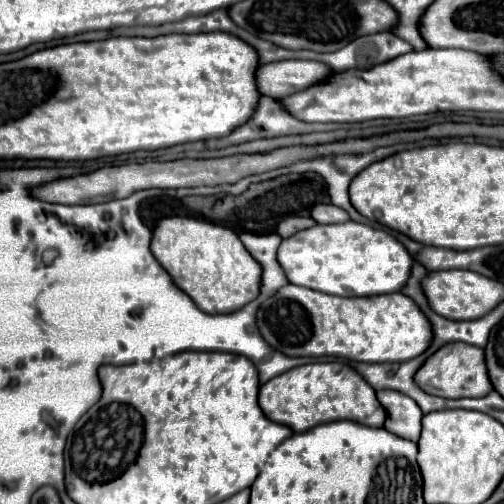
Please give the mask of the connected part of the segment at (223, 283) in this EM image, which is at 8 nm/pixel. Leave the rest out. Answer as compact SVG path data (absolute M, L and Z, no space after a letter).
M189 216L163 218L153 230L151 252L173 278L175 286L207 314L239 310L253 296L259 296L261 266L251 258L237 234L225 226Z

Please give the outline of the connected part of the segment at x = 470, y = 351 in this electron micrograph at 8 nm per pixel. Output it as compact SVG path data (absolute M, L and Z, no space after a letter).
M445 344L437 352L433 352L417 370L415 384L431 394L441 398L479 398L487 396L493 388L485 368L483 350L471 344Z

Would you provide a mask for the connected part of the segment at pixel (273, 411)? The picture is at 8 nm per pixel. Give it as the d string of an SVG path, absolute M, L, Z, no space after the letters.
M343 362L305 364L271 378L259 388L259 408L263 408L269 420L285 424L293 432L305 432L333 420L357 420L371 428L383 428L385 422L385 410L381 408L375 390Z

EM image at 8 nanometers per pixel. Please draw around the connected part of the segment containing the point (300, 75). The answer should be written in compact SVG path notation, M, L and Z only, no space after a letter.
M281 60L273 64L261 64L255 72L257 90L261 96L285 98L301 88L309 88L319 80L331 76L331 70L321 62L309 60Z

